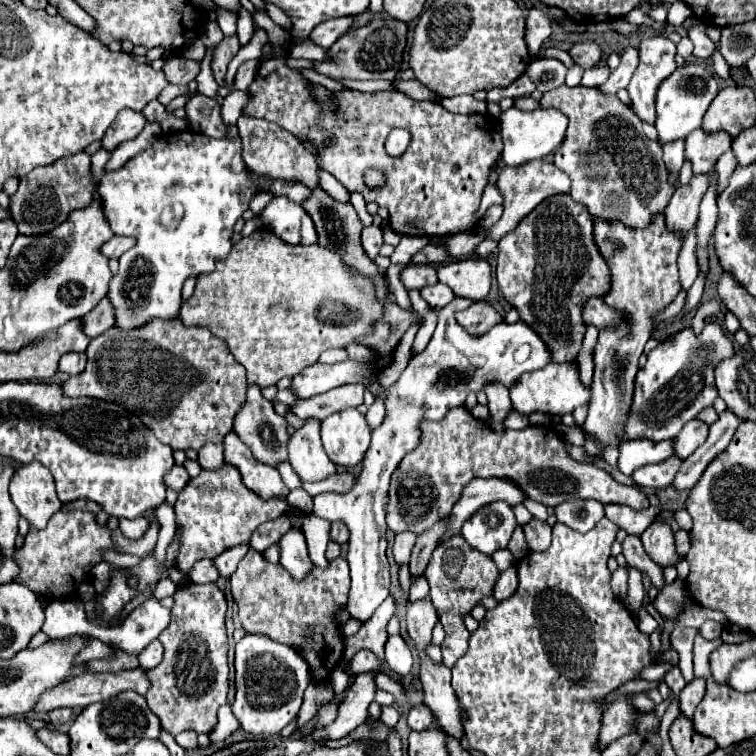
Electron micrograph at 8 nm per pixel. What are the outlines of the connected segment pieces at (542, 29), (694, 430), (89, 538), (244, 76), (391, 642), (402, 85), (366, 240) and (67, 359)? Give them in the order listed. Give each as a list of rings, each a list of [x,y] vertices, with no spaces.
[[[531,9],[527,19],[527,31],[525,31],[529,53],[535,55],[549,35],[551,35],[551,19],[547,17],[547,13],[543,9]]]
[[[693,419],[691,423],[687,423],[687,427],[683,427],[683,431],[675,437],[675,453],[681,457],[681,459],[687,459],[699,445],[705,443],[709,435],[709,425],[699,421],[699,419]]]
[[[61,509],[49,519],[45,529],[31,527],[23,547],[15,551],[15,561],[21,567],[17,581],[35,589],[35,593],[43,593],[49,601],[63,599],[75,591],[75,585],[89,575],[95,563],[103,561],[101,549],[113,549],[111,531],[97,525],[93,513]]]
[[[255,59],[255,61],[245,61],[241,67],[239,67],[239,71],[237,71],[237,75],[235,75],[235,89],[247,89],[249,87],[249,83],[255,79],[255,75],[257,75],[257,67],[259,67],[259,59]]]
[[[391,635],[387,639],[387,643],[385,643],[385,661],[399,675],[409,675],[409,671],[413,667],[413,657],[411,657],[411,651],[409,651],[409,647],[403,641],[401,635]]]
[[[397,79],[397,89],[403,91],[405,95],[417,99],[417,101],[423,101],[423,99],[435,99],[433,91],[429,87],[425,87],[423,83],[419,83],[417,79],[413,81],[403,81],[403,79]]]
[[[369,225],[363,229],[363,235],[361,235],[361,245],[367,253],[369,259],[375,259],[379,255],[379,249],[383,245],[383,237],[381,237],[381,227],[377,225]]]
[[[65,353],[59,361],[59,371],[67,373],[67,375],[77,375],[85,369],[87,365],[87,355],[85,353]]]

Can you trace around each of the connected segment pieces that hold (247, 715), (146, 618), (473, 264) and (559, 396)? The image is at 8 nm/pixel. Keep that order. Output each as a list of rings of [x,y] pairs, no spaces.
[[[247,633],[235,647],[233,715],[251,735],[277,735],[289,721],[295,719],[309,681],[309,665],[293,647],[277,643],[265,635]]]
[[[155,597],[135,607],[119,625],[101,627],[91,623],[91,637],[101,639],[105,645],[121,649],[129,655],[139,655],[159,633],[167,627],[169,609],[161,607]]]
[[[481,257],[453,259],[439,269],[439,281],[449,285],[457,297],[481,301],[491,289],[491,267]]]
[[[549,363],[543,367],[543,371],[535,371],[535,375],[523,375],[523,383],[511,391],[511,403],[525,415],[535,411],[547,415],[565,415],[573,413],[581,405],[591,403],[591,387],[581,383],[579,367],[575,363]]]

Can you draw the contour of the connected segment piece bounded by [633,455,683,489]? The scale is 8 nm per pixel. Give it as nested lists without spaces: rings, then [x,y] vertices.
[[[673,455],[671,459],[657,463],[657,465],[645,465],[639,467],[637,471],[633,471],[633,481],[651,489],[661,489],[673,483],[679,467],[681,467],[681,459],[677,455]]]

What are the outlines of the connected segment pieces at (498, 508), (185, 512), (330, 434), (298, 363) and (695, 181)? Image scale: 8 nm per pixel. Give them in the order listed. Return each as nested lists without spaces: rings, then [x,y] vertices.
[[[495,501],[483,505],[469,519],[465,519],[461,527],[461,535],[473,549],[491,555],[493,551],[507,547],[515,527],[517,527],[517,519],[511,511],[511,505],[503,501]]]
[[[225,463],[223,467],[213,471],[201,469],[201,473],[185,485],[185,489],[179,493],[179,499],[175,503],[177,525],[183,529],[177,567],[187,573],[193,567],[193,563],[199,559],[213,559],[213,555],[219,555],[229,547],[245,545],[251,541],[253,531],[261,523],[279,519],[287,513],[289,513],[287,499],[259,497],[243,483],[237,467]]]
[[[357,409],[329,415],[321,423],[321,439],[329,459],[343,467],[357,465],[369,447],[371,429]]]
[[[257,229],[253,235],[237,241],[231,255],[225,261],[221,259],[211,275],[197,279],[191,299],[181,307],[181,321],[185,325],[207,327],[215,337],[225,341],[233,357],[245,367],[247,383],[269,387],[313,365],[325,349],[345,349],[349,343],[359,343],[361,337],[375,331],[375,323],[383,313],[385,305],[379,303],[375,281],[349,269],[341,255],[319,245],[291,247],[279,241],[277,235],[271,235],[271,231]]]
[[[709,173],[693,175],[687,185],[679,185],[665,207],[667,227],[671,231],[683,231],[683,235],[695,227],[699,217],[699,203],[709,189]]]

